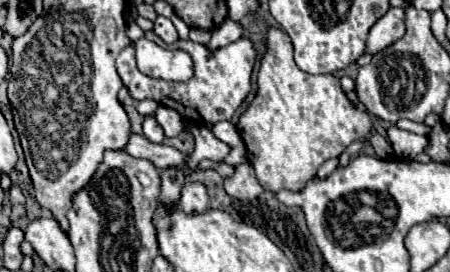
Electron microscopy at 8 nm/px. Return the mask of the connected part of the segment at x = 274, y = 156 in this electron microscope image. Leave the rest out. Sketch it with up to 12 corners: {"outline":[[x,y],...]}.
{"outline":[[269,28],[237,130],[259,184],[299,192],[373,132]]}

